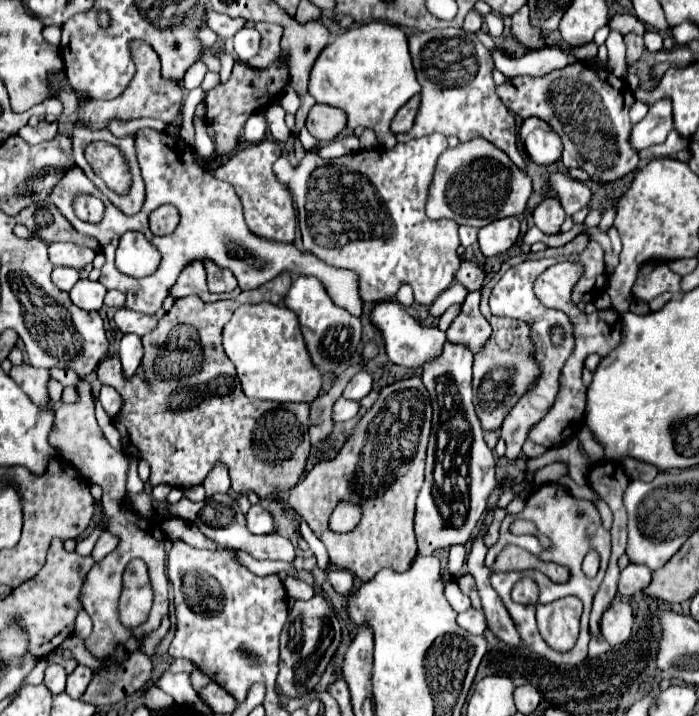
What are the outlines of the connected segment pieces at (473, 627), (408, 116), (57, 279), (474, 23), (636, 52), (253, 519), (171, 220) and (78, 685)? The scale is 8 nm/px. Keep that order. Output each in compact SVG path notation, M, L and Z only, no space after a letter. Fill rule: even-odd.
M469 608L467 612L461 612L457 622L473 634L483 634L487 630L487 620L485 620L483 612L475 610L475 608Z
M413 96L403 108L399 108L399 112L395 114L395 120L391 120L391 130L395 134L411 130L413 120L417 116L417 110L419 110L419 96Z
M53 268L51 278L57 284L57 288L69 292L73 288L73 284L79 280L79 272L75 268Z
M471 10L471 12L465 16L463 30L467 30L467 32L477 32L477 30L481 28L481 24L483 24L483 18L481 18L481 14L479 14L477 10Z
M627 34L625 36L625 44L627 44L627 64L631 66L631 64L635 64L641 58L641 54L645 50L643 38L637 36L637 34Z
M259 504L251 506L245 518L247 518L247 528L251 534L271 534L273 532L273 516Z
M165 204L165 206L157 208L155 212L151 212L149 224L151 224L151 232L157 236L171 234L179 224L179 210L171 204Z
M77 666L77 670L73 674L69 674L69 678L67 678L67 690L65 692L71 698L81 698L81 694L89 686L91 678L93 678L93 672L87 666Z

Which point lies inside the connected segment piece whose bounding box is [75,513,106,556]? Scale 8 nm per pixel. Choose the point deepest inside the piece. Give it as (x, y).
(84, 547)

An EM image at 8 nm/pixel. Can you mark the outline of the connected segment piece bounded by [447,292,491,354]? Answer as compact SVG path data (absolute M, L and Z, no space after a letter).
M469 292L459 316L453 320L451 328L447 330L447 342L463 344L473 354L481 352L491 336L491 326L479 312L479 292Z

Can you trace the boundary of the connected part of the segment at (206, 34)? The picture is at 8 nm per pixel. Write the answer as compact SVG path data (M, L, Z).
M201 24L201 28L199 28L197 36L199 36L199 40L201 40L207 48L211 48L211 46L215 44L215 40L217 40L217 34L215 34L207 24Z

